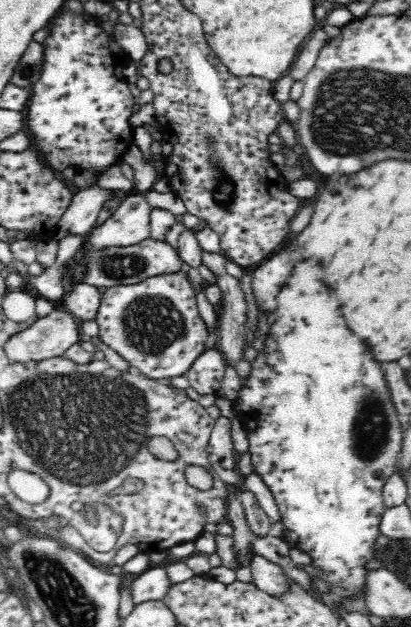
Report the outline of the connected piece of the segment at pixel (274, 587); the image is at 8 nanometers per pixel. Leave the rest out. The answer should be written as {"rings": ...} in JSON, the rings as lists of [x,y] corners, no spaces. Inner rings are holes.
{"rings":[[[253,555],[249,565],[253,575],[252,582],[259,590],[274,597],[282,597],[288,591],[291,579],[278,564],[265,557]]]}

